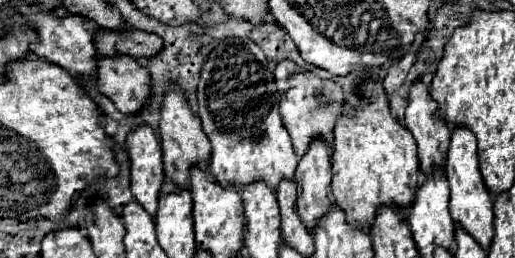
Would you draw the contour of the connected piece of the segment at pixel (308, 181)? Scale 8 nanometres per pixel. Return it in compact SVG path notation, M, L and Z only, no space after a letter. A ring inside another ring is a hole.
M322 137L310 143L308 151L298 161L294 179L298 183L298 215L310 229L310 221L314 221L314 217L326 209L326 201L330 201L330 149Z

